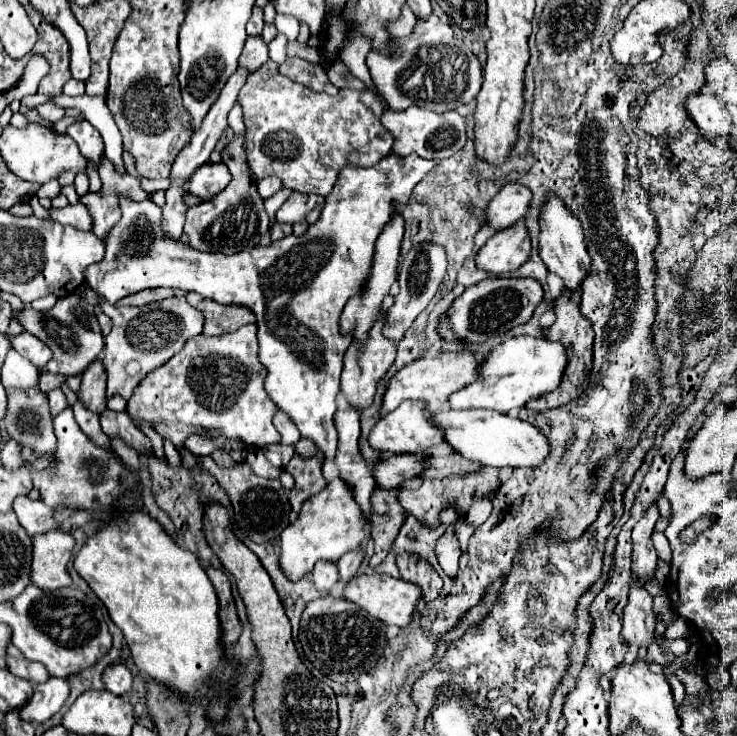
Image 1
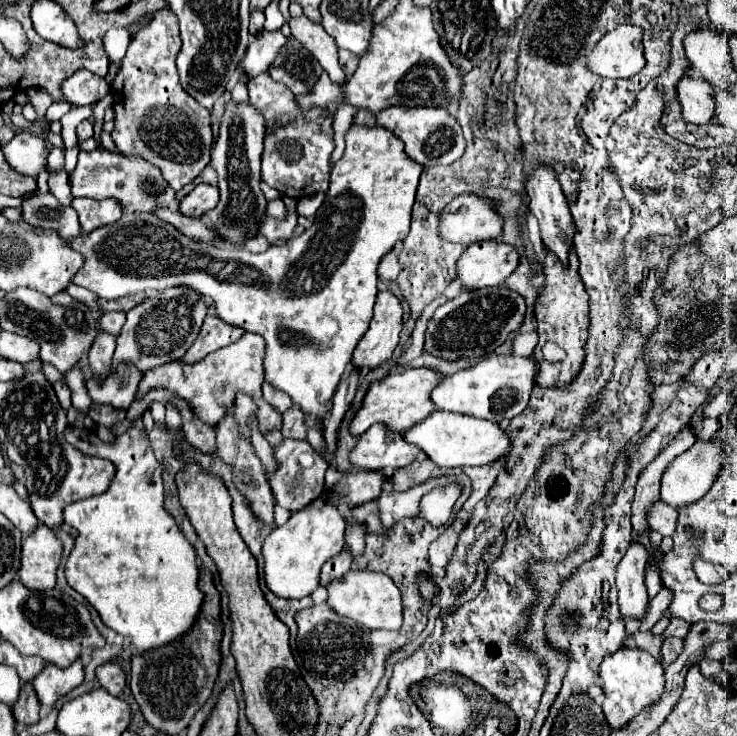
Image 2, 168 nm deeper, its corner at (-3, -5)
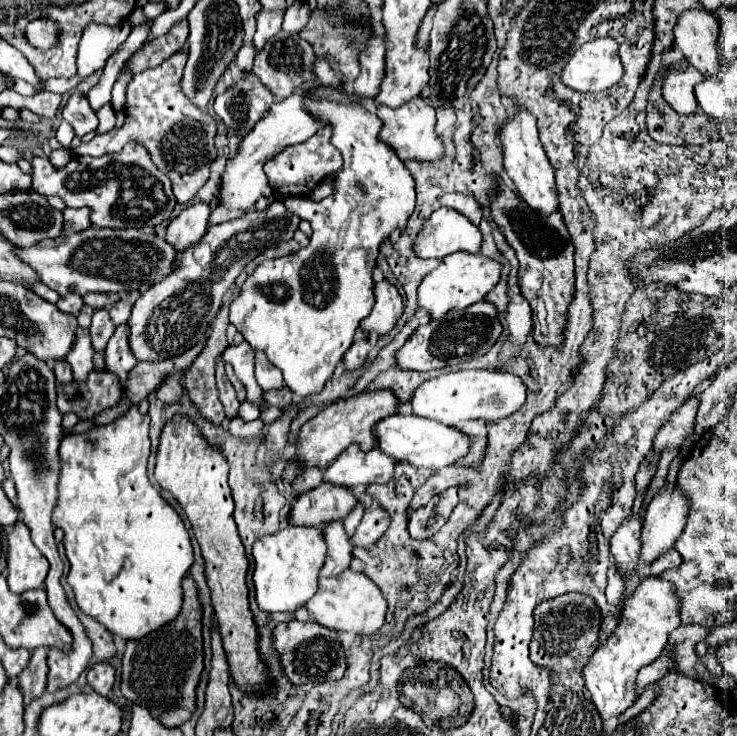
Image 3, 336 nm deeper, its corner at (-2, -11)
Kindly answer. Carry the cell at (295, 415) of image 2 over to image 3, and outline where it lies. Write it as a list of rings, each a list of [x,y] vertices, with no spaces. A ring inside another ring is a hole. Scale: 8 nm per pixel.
[[[283,386],[279,390],[265,392],[263,394],[263,400],[269,402],[269,404],[291,404],[293,402],[293,392],[287,386]]]

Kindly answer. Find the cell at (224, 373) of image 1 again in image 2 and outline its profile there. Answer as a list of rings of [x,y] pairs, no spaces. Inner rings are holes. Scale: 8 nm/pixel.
[[[246,332],[238,342],[232,346],[224,346],[208,358],[202,358],[200,362],[186,364],[186,362],[170,362],[164,366],[158,366],[154,370],[148,370],[142,376],[142,382],[136,392],[136,400],[142,400],[150,390],[162,388],[170,390],[174,396],[186,400],[192,408],[192,412],[208,426],[216,426],[224,414],[234,414],[236,410],[236,394],[248,394],[256,404],[258,404],[258,430],[262,436],[266,436],[270,430],[280,430],[282,428],[282,416],[264,402],[262,398],[262,382],[264,382],[264,368],[262,368],[262,358],[264,358],[264,338],[254,332]]]

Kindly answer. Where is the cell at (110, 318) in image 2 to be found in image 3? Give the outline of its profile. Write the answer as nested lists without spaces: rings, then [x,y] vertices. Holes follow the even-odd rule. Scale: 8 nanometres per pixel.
[[[135,290],[135,292],[129,292],[125,298],[121,298],[119,302],[115,302],[111,308],[109,308],[109,314],[111,314],[111,320],[119,326],[119,324],[125,324],[127,320],[129,320],[129,316],[131,316],[131,308],[133,308],[133,304],[135,304],[135,300],[139,298],[139,290]]]

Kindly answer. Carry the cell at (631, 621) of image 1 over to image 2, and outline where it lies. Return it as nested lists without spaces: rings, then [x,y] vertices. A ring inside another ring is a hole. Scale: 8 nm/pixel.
[[[632,544],[618,566],[616,586],[618,586],[618,596],[620,596],[618,604],[622,616],[642,620],[648,612],[650,598],[644,584],[646,560],[648,560],[646,548],[642,544]]]

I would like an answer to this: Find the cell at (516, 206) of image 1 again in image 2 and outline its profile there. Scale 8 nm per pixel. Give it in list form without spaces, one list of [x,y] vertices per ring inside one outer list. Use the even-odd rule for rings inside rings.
[[[462,194],[454,198],[440,214],[440,236],[450,242],[472,244],[480,240],[500,238],[504,218],[498,212],[498,202]]]

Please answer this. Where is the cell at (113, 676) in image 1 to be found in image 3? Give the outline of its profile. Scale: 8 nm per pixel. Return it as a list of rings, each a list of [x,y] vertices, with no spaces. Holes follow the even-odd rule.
[[[107,662],[93,664],[93,666],[87,670],[87,684],[89,684],[97,694],[101,694],[101,696],[109,696],[109,694],[111,694],[113,682],[115,682],[115,670],[113,670],[113,666],[109,666]]]

